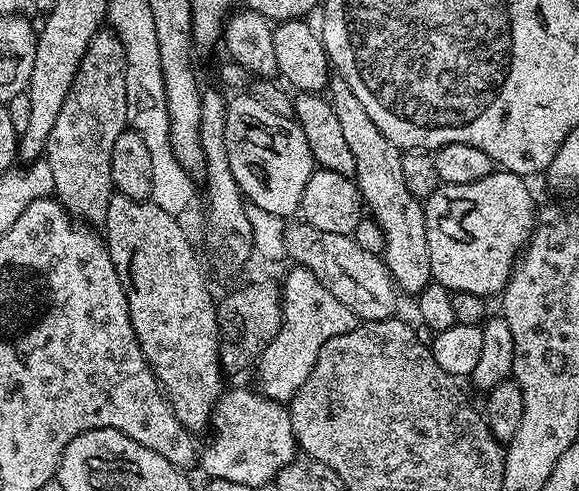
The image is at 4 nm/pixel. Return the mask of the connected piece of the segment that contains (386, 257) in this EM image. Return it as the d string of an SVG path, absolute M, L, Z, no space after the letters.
M333 77L328 83L327 93L338 116L338 125L342 128L346 144L350 144L350 152L354 152L354 181L360 190L360 197L364 199L371 218L384 233L383 262L392 274L397 291L412 294L411 296L419 295L432 281L430 248L426 244L426 220L421 199L413 196L410 188L406 188L406 180L402 176L402 151L390 144L382 132L378 132L378 124L370 120L366 108L362 108L358 96L350 92L350 84L346 84L344 78Z

